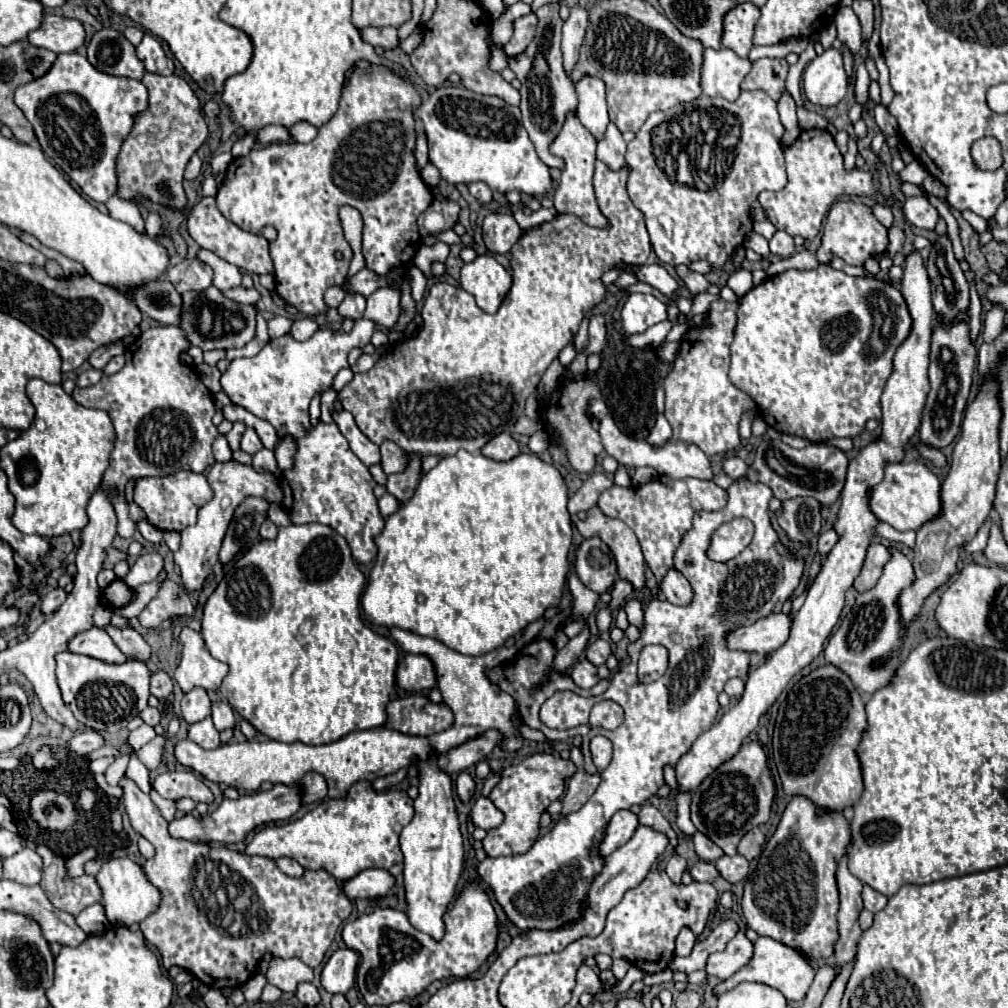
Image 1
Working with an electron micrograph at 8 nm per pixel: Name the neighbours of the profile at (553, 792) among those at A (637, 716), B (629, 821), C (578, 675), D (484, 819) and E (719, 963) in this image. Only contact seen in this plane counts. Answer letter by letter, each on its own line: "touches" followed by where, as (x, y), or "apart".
A: touches (517, 854)
B: apart
C: apart
D: touches (500, 810)
E: apart

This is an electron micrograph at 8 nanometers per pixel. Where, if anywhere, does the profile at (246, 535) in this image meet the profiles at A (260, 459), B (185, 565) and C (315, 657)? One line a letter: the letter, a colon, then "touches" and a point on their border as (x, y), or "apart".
A: apart
B: touches (232, 518)
C: touches (242, 553)

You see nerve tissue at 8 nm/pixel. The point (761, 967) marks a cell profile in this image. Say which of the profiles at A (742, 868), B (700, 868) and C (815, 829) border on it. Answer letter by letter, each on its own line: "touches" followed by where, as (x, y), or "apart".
A: apart
B: apart
C: touches (791, 947)

